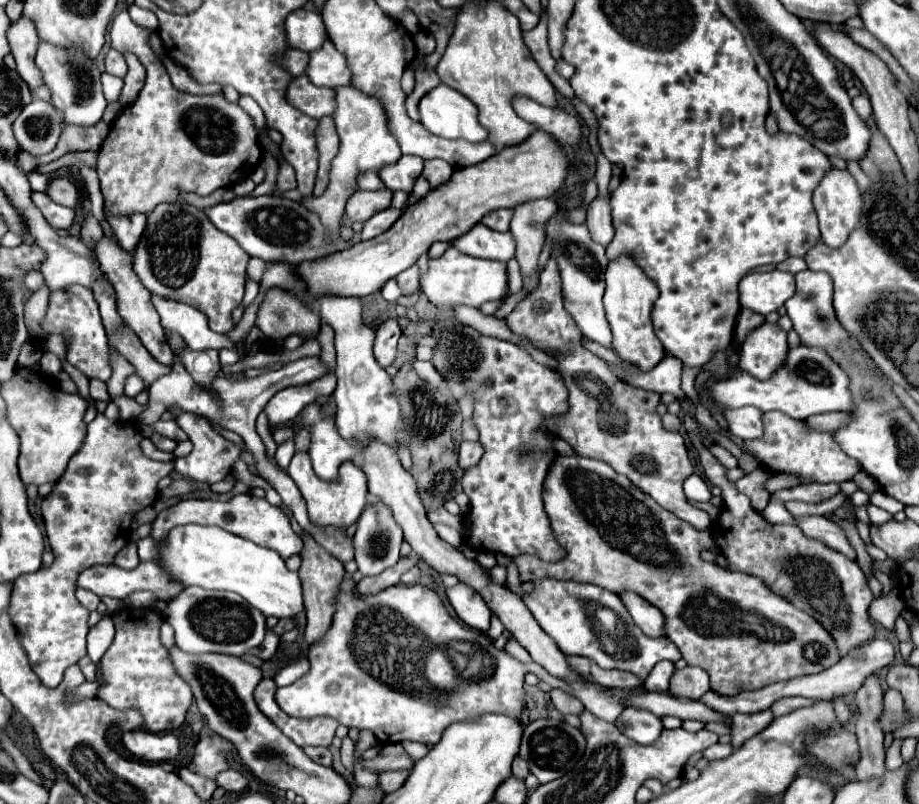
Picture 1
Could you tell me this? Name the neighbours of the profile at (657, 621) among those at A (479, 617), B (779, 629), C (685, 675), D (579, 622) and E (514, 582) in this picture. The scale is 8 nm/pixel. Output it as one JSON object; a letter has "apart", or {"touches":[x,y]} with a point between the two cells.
{"A":"apart","B":{"touches":[651,603]},"C":"apart","D":{"touches":[634,621]},"E":"apart"}

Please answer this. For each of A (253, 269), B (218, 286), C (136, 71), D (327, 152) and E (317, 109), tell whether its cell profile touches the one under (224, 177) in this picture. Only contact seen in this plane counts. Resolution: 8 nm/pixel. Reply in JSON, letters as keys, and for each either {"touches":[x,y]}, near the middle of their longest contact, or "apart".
{"A":"apart","B":{"touches":[160,203]},"C":{"touches":[144,79]},"D":"apart","E":"apart"}

